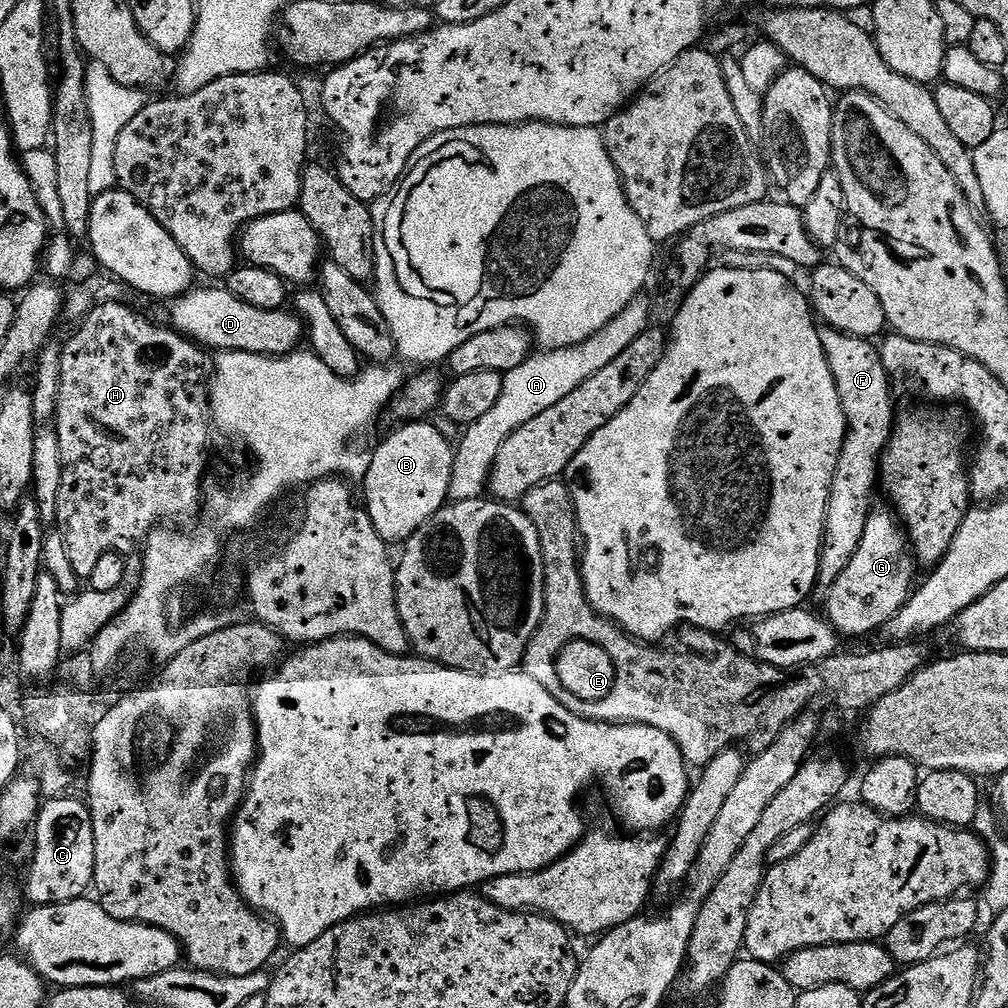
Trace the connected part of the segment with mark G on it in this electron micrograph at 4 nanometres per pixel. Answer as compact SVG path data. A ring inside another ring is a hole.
M873 510L868 515L866 534L862 534L858 554L850 558L850 566L842 570L842 578L836 583L836 601L829 606L826 616L841 637L879 633L884 624L904 608L914 591L918 564L910 551L907 531L901 521L891 511L888 512Z

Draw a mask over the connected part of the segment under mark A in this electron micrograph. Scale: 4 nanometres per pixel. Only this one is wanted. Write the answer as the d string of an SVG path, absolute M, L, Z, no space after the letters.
M637 298L618 314L598 334L594 334L586 342L582 342L573 348L554 348L541 351L539 354L529 356L518 370L510 370L503 373L504 389L502 398L489 410L478 422L467 425L463 429L464 437L455 449L456 461L454 462L454 474L448 491L449 501L458 500L479 500L485 495L488 488L488 480L492 477L492 464L498 458L498 452L502 450L502 442L514 430L518 430L530 418L538 418L542 410L550 410L557 402L562 402L566 394L578 390L586 378L594 378L598 370L610 366L626 346L634 342L650 326L652 308L644 301L644 298Z

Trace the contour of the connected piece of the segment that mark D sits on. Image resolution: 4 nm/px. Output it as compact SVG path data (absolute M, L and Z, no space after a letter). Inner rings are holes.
M193 287L167 305L171 327L205 349L221 352L249 352L259 356L286 356L301 347L306 329L295 311L287 307L260 310L239 300L227 287Z

